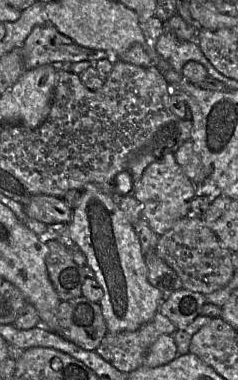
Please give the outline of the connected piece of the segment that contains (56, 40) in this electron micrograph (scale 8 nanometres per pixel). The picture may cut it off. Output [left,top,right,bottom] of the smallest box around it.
[23,23,115,70]

